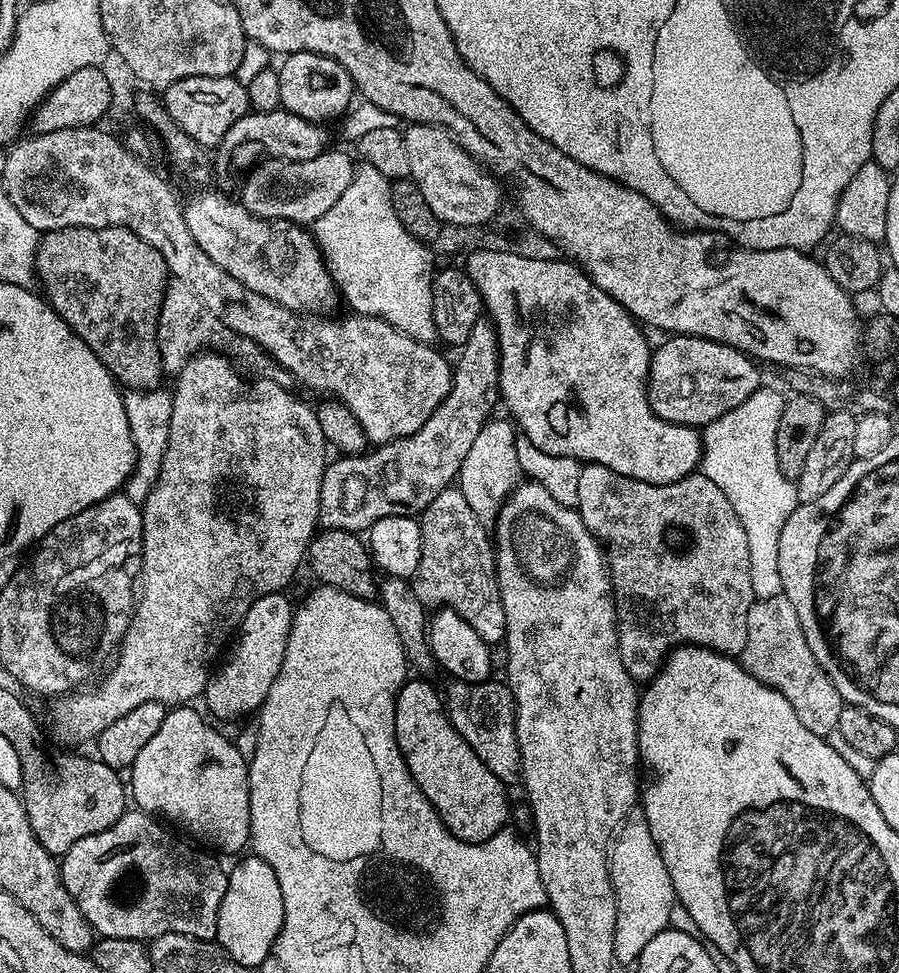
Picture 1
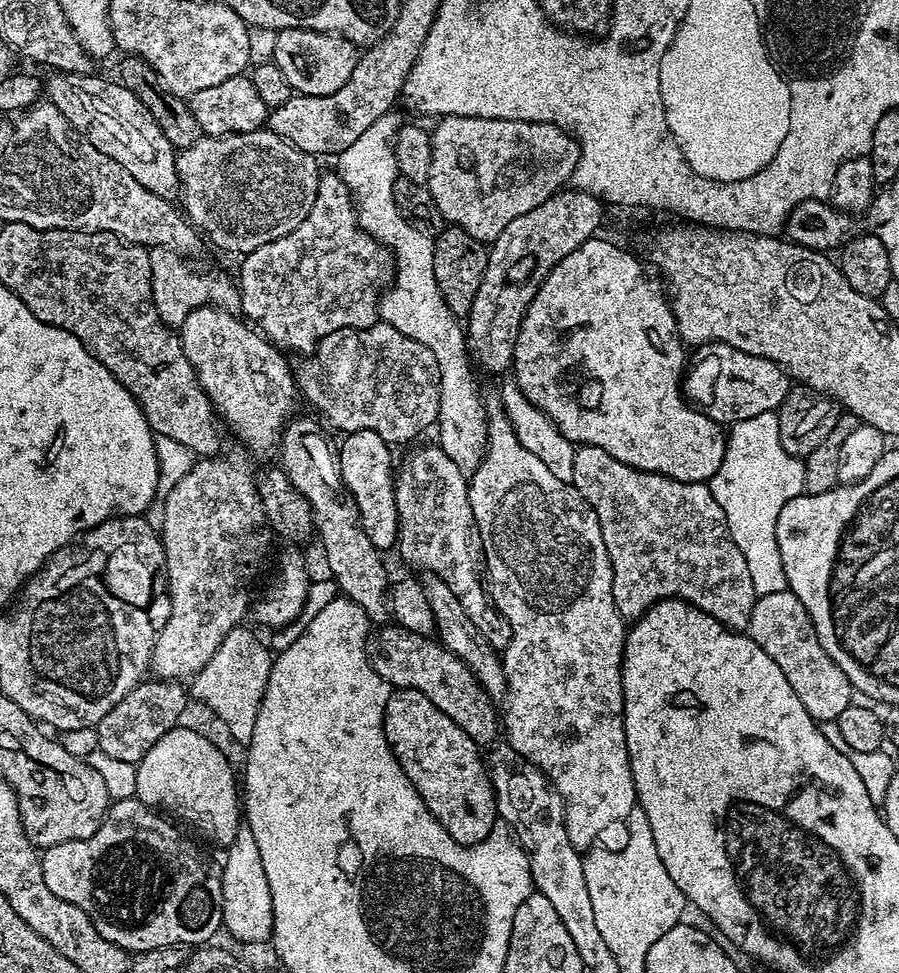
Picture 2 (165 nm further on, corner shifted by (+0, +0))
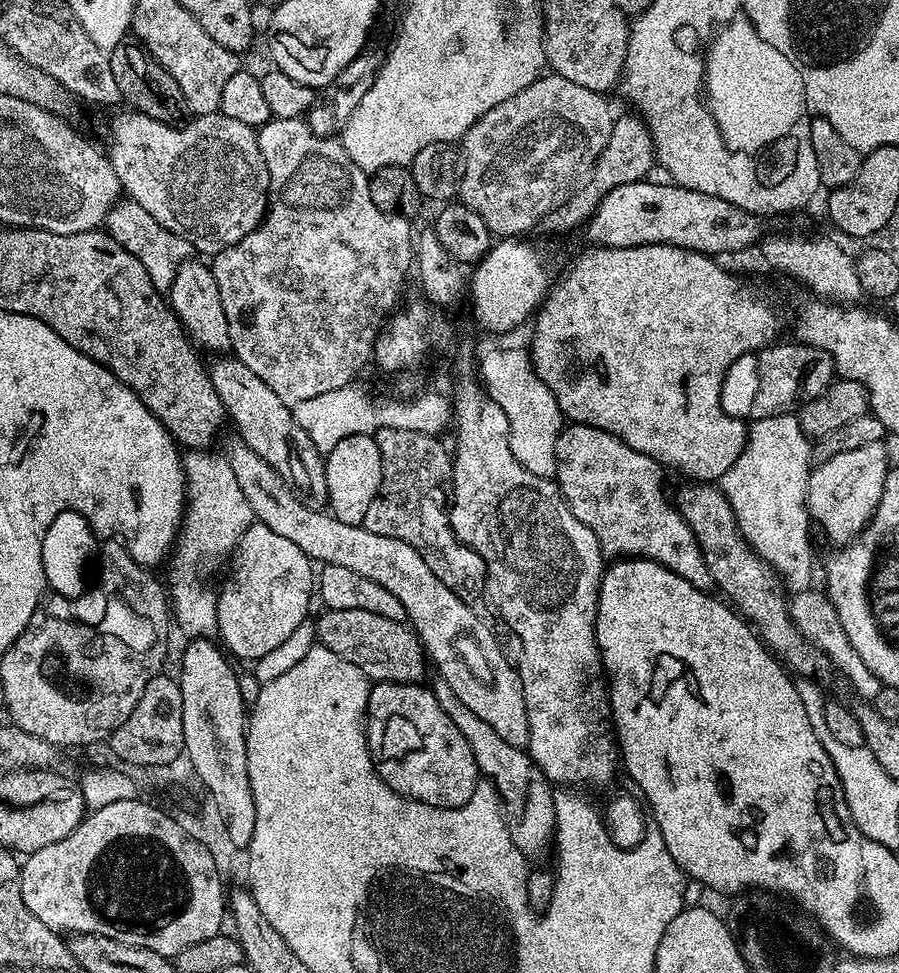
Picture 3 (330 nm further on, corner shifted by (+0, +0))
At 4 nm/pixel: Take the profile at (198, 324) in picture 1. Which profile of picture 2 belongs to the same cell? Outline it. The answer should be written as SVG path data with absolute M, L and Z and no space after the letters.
M148 248L150 258L150 290L154 298L154 310L158 310L158 318L167 324L169 328L179 329L181 324L186 322L186 318L195 308L203 308L208 305L216 305L229 310L239 309L240 297L237 289L220 272L203 272L189 257L178 254L169 248Z

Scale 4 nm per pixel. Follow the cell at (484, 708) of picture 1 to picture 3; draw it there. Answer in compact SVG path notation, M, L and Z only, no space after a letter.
M324 610L321 611L320 617L315 617L314 623L316 625L316 639L323 647L334 650L334 654L338 654L342 658L346 658L346 662L350 662L354 666L358 666L358 670L362 670L369 681L383 682L386 684L418 684L425 678L424 676L424 660L426 664L426 653L420 643L419 636L412 631L407 623L399 620L391 620L390 618L382 618L382 614L370 614L370 610Z

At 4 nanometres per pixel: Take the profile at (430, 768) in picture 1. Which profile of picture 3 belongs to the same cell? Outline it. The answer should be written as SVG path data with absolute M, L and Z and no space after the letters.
M376 682L368 693L366 713L366 735L368 753L372 755L372 765L376 773L398 794L421 800L423 804L439 808L457 808L476 793L476 782L481 779L470 743L462 736L462 731L446 716L432 693L431 687L418 684L386 684Z

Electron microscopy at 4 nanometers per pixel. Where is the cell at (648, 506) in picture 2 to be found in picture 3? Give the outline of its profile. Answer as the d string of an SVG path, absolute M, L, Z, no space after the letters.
M573 423L560 429L554 480L574 518L578 518L578 522L585 524L598 538L601 553L608 558L653 560L674 570L674 574L686 578L686 582L705 590L711 589L714 583L706 558L679 508L664 493L664 475L665 469L657 460L626 446L626 442L606 430L598 430L589 424Z

